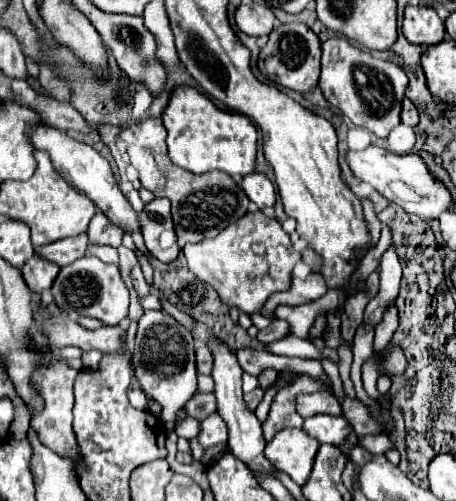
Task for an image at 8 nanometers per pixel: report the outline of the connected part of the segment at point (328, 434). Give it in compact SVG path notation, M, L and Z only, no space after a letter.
M316 414L304 420L302 430L306 434L310 434L312 438L316 438L318 442L324 444L344 444L348 442L348 434L350 434L350 424L344 416L330 416L330 414Z

